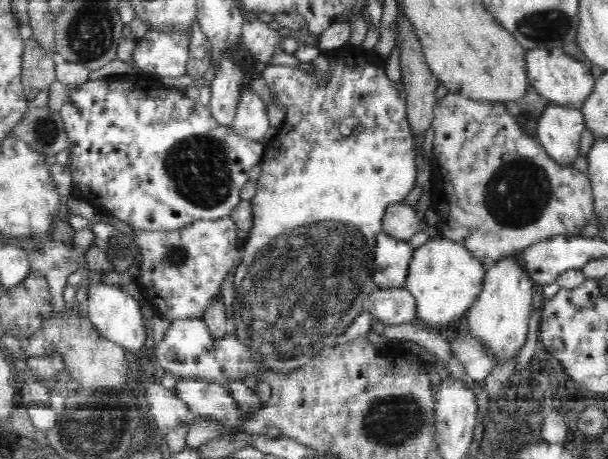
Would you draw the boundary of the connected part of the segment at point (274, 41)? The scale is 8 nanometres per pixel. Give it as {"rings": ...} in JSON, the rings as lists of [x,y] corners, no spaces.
{"rings":[[[253,16],[242,26],[241,41],[259,64],[268,63],[282,46],[285,37],[280,36],[279,27],[254,19]]]}

